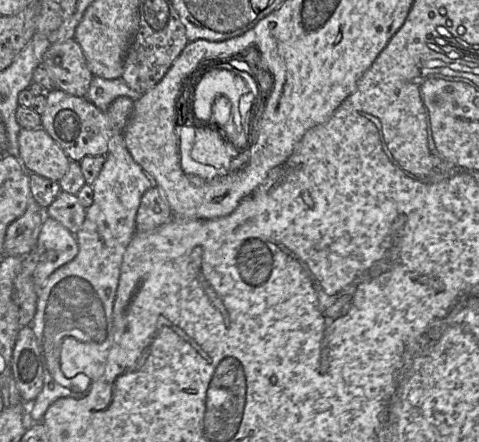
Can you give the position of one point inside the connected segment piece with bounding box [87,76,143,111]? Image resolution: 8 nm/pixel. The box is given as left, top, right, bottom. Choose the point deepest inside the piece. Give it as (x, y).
(102, 92)

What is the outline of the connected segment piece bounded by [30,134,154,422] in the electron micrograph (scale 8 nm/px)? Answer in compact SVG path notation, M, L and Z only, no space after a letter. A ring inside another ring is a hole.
M118 134L109 141L109 150L103 167L90 186L93 202L86 208L85 219L75 234L78 253L69 263L53 272L44 286L39 289L32 328L44 370L42 391L33 402L31 418L41 422L48 407L62 397L83 397L93 381L105 371L107 358L113 343L113 307L119 283L124 252L136 232L136 213L143 194L154 185L152 179L137 164L125 143L124 134ZM74 383L82 388L81 393L73 392L65 385Z

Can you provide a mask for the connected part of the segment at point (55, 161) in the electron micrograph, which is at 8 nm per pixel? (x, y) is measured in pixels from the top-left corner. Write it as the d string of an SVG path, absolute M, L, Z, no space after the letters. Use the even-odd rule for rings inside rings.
M22 128L18 137L19 159L31 173L58 182L68 172L71 160L44 128Z

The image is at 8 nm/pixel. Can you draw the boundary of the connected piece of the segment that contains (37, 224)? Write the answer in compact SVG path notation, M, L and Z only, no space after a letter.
M30 196L24 214L7 227L4 257L26 255L35 249L44 219L45 209Z

